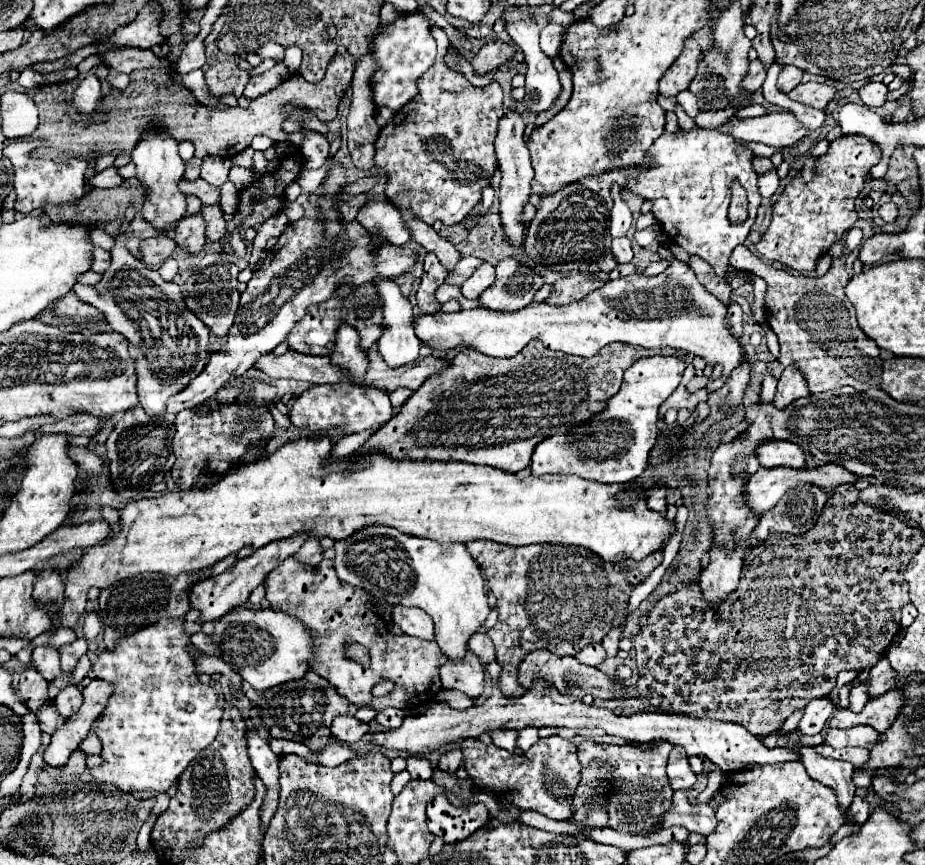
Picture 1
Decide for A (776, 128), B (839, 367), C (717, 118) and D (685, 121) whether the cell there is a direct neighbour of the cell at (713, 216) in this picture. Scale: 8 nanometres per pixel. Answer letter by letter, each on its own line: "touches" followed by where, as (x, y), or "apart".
A: touches (726, 133)
B: touches (731, 252)
C: touches (706, 128)
D: touches (687, 131)

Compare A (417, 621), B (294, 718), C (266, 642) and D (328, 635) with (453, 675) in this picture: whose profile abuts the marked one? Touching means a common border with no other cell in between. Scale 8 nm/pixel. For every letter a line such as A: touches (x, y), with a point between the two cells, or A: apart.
A: apart
B: apart
C: apart
D: touches (440, 675)

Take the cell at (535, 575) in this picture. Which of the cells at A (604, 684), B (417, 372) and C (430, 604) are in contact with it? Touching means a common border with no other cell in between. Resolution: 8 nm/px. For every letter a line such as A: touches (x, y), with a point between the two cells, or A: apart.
A: touches (531, 652)
B: apart
C: touches (477, 563)

